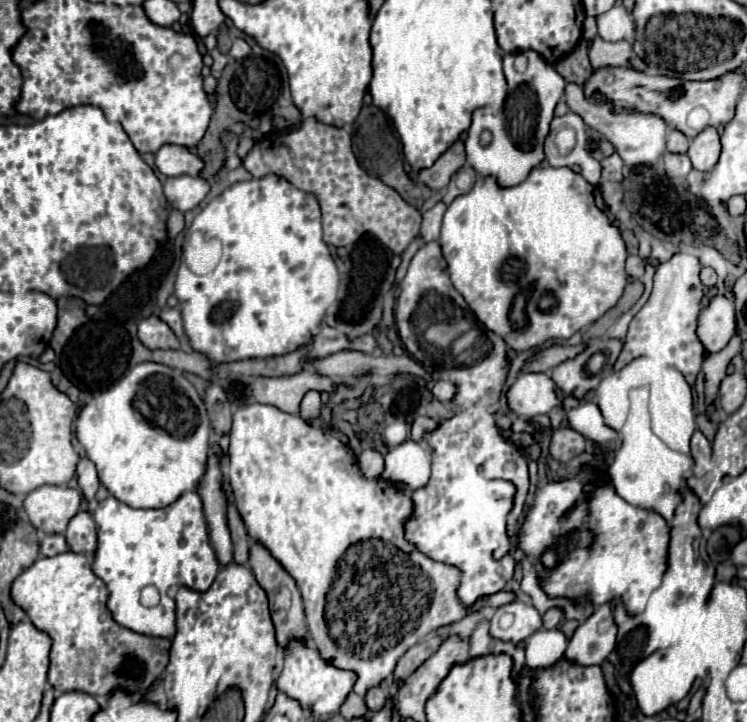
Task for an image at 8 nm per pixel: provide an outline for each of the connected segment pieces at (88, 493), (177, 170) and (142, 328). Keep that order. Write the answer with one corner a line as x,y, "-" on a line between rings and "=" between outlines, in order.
82,458
78,462
78,484
80,484
80,490
84,492
84,498
92,500
100,486
100,480
96,474
96,466
90,458
=
164,144
160,150
154,154
154,164
164,176
178,176
178,174
190,174
198,176
198,170
202,170
202,160
188,152
184,146
176,144
=
150,316
140,322
138,338
150,350
156,350
156,348
178,350
180,348
180,342
174,336
174,332
170,330
170,326
166,326
166,322
158,322
158,316

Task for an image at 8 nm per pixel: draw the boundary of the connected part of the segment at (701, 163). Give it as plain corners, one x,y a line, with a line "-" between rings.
714,128
702,130
702,134
698,134
690,142
688,158
692,162
692,168
696,168
700,172
712,170
716,166
718,158
720,158
720,136
718,136
718,130
714,130

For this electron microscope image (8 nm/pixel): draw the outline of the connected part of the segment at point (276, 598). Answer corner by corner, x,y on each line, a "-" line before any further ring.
252,542
250,544
250,568
254,570
254,576
258,574
258,584
266,590
268,600
270,600
270,614
272,614
272,622
276,626
276,638
280,648
286,646
286,642
290,638
308,638
306,632
306,620
304,620
304,606
302,606
302,598
300,598
300,590
294,582
294,578
282,568
282,564
268,552
266,546
262,546
260,542

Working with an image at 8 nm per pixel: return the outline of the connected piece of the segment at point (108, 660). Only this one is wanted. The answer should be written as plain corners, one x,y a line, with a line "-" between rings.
68,550
52,558
40,556
28,570
24,570
14,580
12,598
24,612
28,612
36,628
48,632
50,638
54,640
50,652
48,680
60,694
78,690
92,696
108,698
114,690
124,690
134,698
134,702
154,700
152,686
156,680
162,678
162,672
168,664
168,652
172,642
168,638
152,638
132,632
114,622
110,610
106,608
106,600
108,600
106,584
90,570
90,558
86,554
76,554

